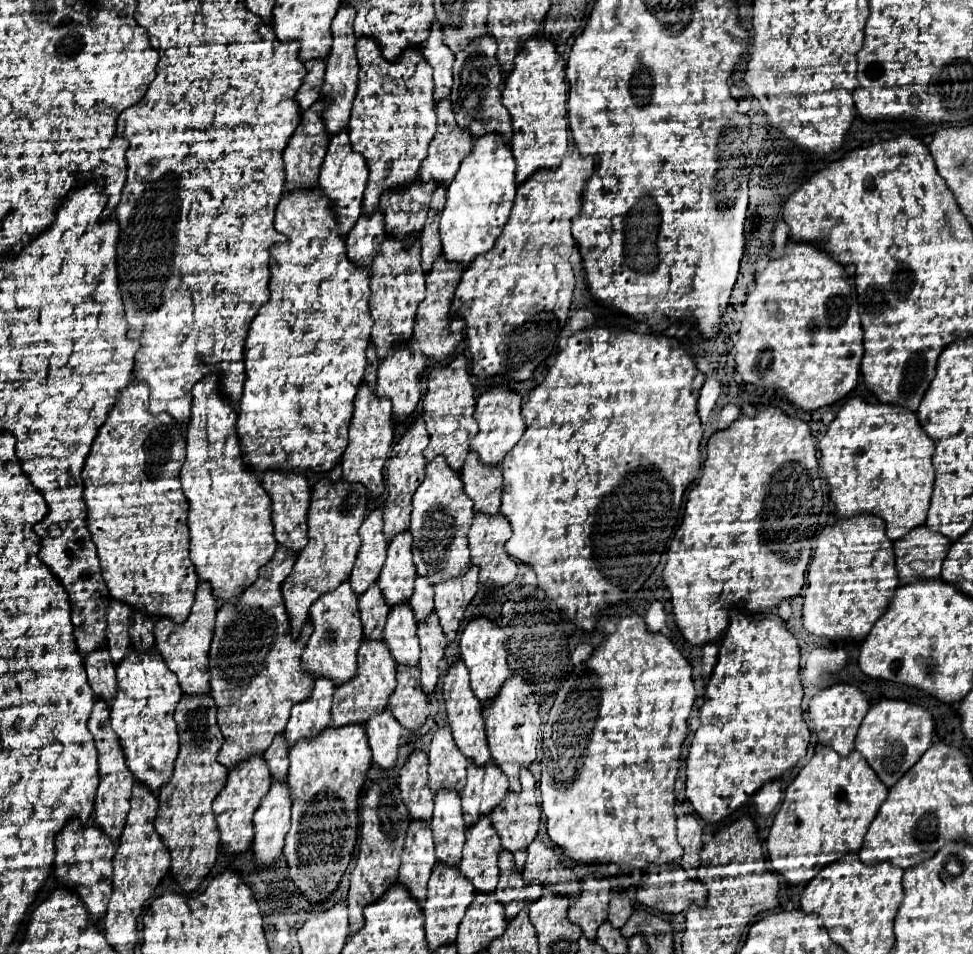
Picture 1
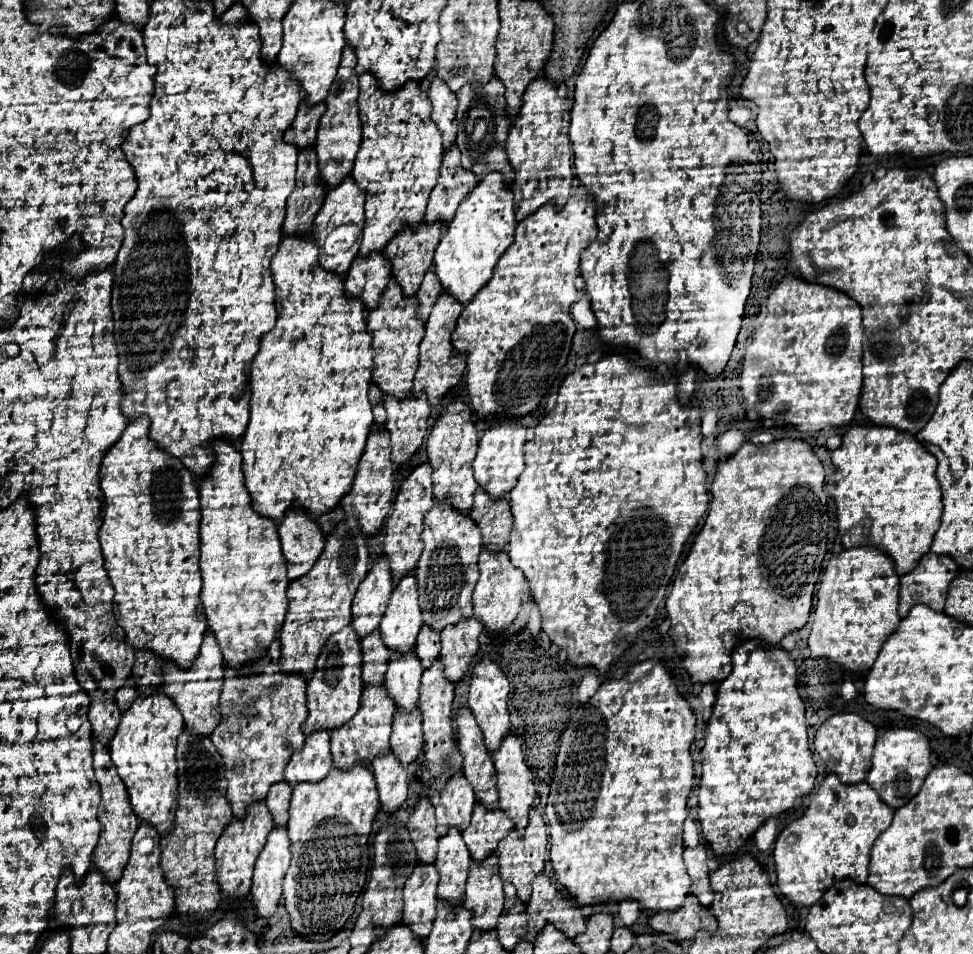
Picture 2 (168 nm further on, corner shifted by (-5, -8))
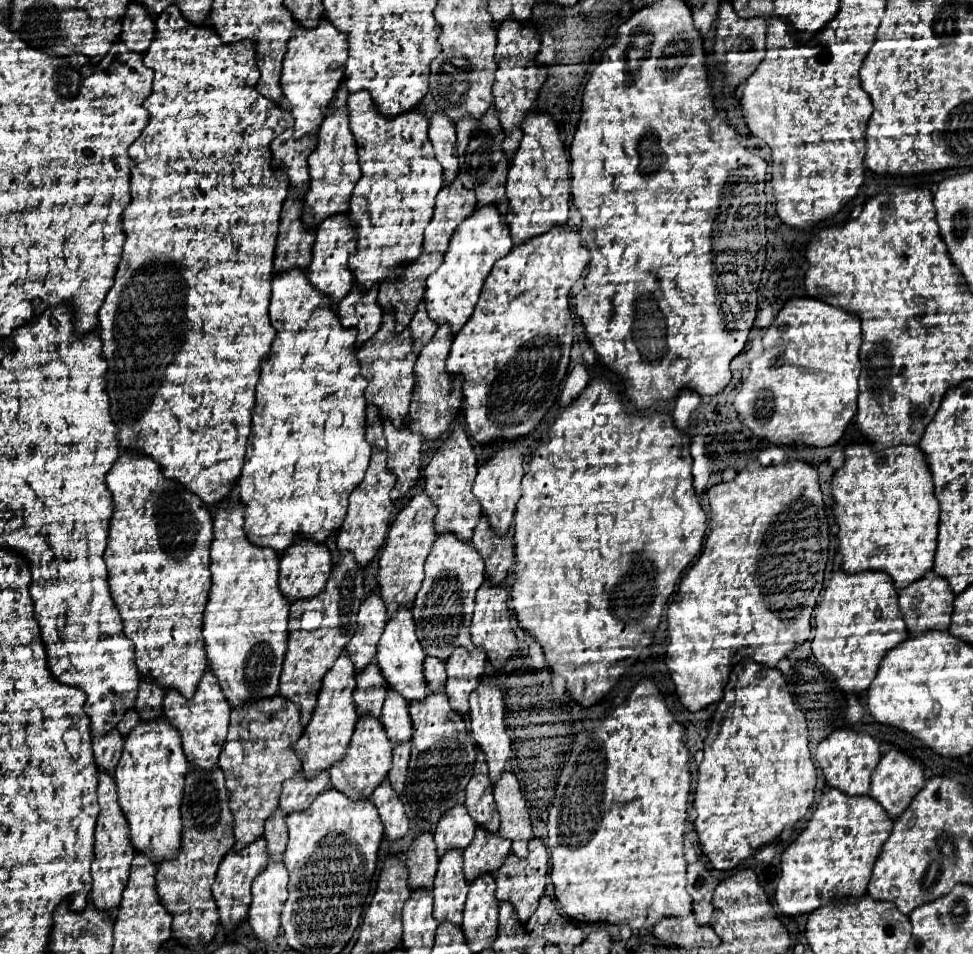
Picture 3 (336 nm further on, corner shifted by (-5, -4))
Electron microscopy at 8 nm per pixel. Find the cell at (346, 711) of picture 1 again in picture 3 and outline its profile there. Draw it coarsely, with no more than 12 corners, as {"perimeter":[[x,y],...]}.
{"perimeter":[[364,713],[344,757],[328,769],[332,787],[370,797],[386,779],[392,741]]}

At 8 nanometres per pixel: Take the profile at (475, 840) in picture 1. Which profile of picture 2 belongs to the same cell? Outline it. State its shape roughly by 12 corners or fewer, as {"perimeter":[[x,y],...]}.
{"perimeter":[[498,857],[472,861],[464,907],[474,929],[504,911]]}

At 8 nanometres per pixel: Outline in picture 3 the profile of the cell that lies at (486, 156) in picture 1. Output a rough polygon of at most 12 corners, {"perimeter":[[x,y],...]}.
{"perimeter":[[494,203],[454,231],[426,281],[426,307],[452,333],[512,249]]}

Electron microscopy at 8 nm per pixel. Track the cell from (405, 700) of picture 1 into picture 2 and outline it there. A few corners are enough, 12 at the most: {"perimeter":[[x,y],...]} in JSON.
{"perimeter":[[418,709],[394,715],[390,747],[404,767],[422,751]]}

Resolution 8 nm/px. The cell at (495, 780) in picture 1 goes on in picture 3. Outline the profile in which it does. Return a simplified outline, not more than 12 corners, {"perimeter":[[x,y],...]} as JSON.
{"perimeter":[[478,827],[464,849],[468,881],[496,873],[512,841]]}

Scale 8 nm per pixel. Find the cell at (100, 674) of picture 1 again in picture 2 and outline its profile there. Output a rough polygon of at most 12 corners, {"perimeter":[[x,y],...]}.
{"perimeter":[[94,699],[88,721],[92,737],[110,747],[120,721],[114,701]]}

